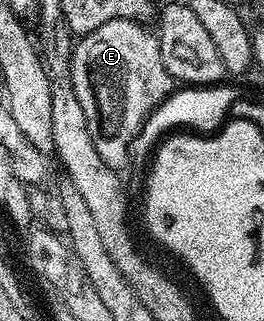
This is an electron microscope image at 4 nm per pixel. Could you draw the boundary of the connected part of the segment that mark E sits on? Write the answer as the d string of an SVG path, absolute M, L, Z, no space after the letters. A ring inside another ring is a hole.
M131 19L108 21L73 44L70 80L84 109L84 121L104 165L119 167L126 145L144 115L150 115L175 90L176 80L164 69L158 36L147 24Z

